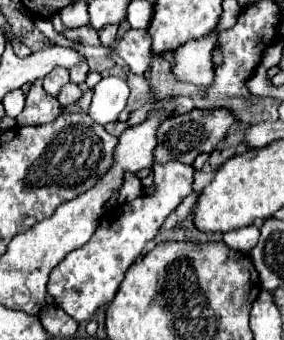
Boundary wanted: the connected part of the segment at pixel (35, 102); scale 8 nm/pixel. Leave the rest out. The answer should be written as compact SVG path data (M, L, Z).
M40 80L40 82L34 82L30 92L26 94L26 106L16 118L16 122L20 126L48 124L54 118L58 118L58 114L62 114L60 102L42 88L42 80Z

